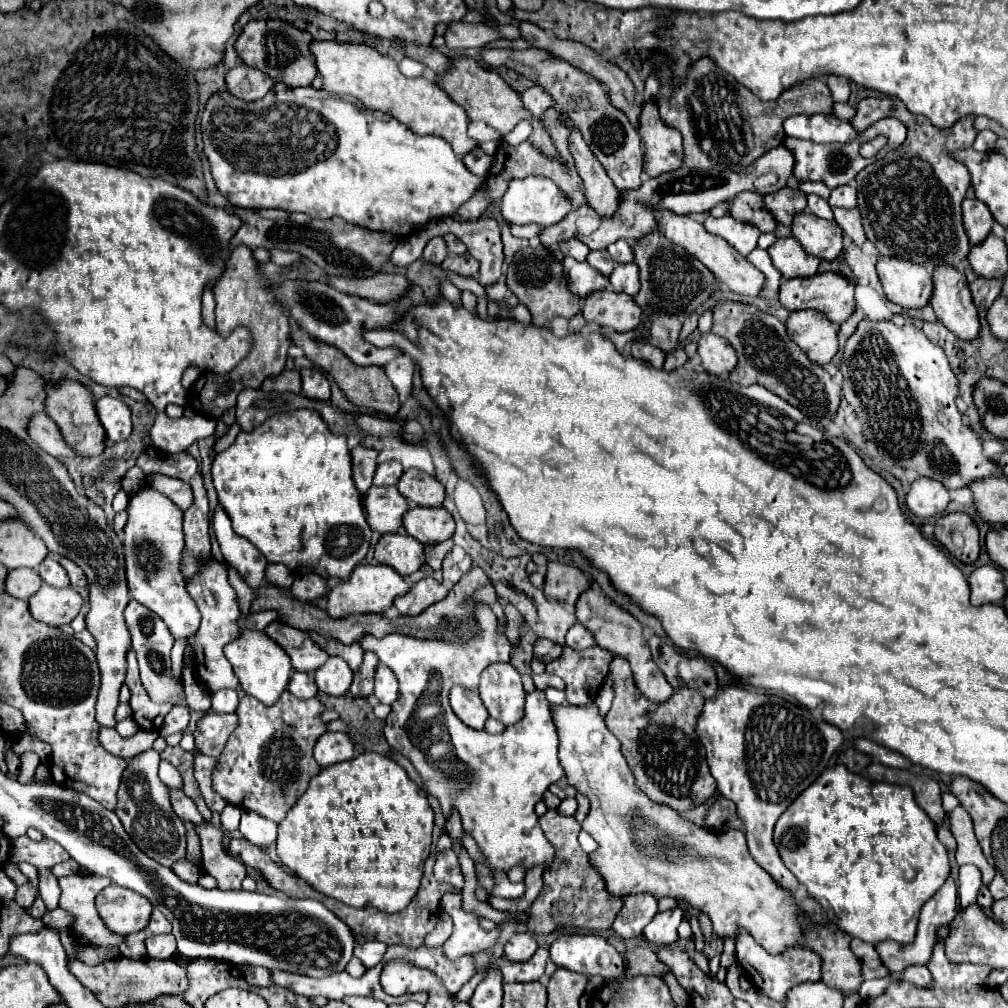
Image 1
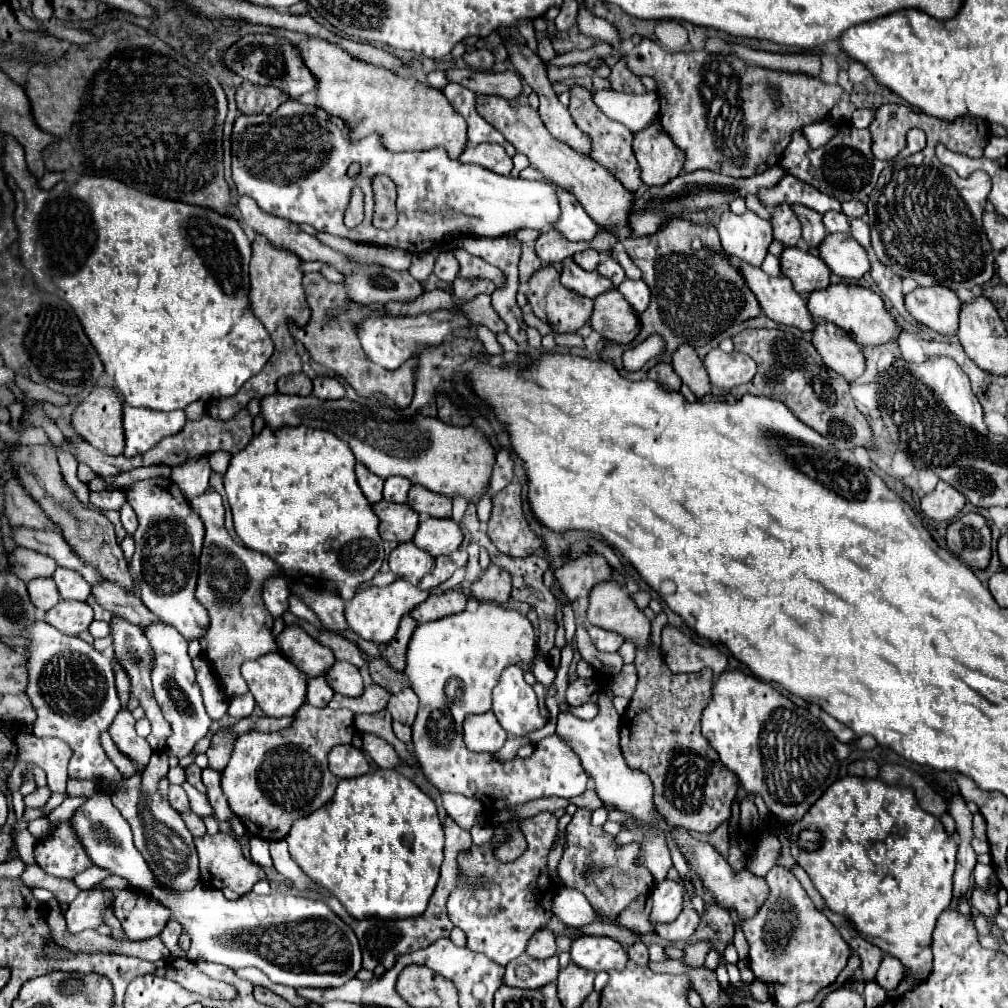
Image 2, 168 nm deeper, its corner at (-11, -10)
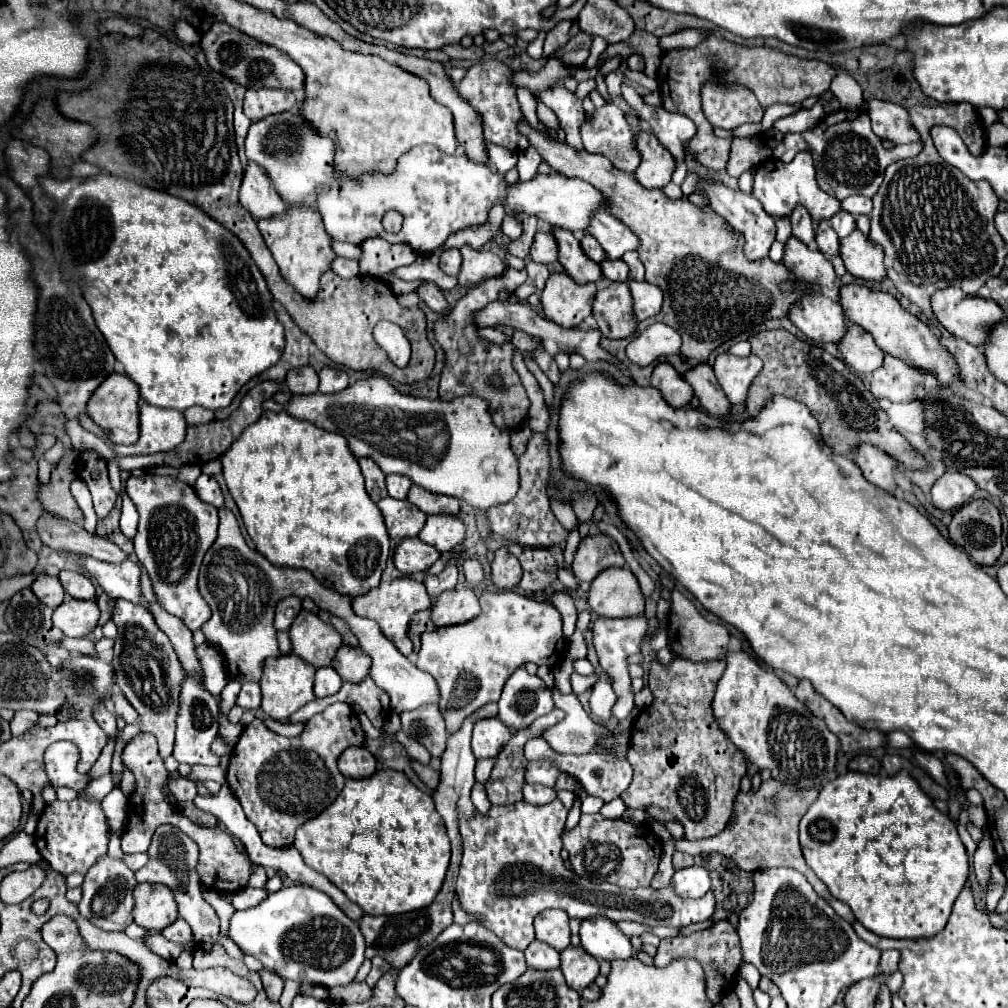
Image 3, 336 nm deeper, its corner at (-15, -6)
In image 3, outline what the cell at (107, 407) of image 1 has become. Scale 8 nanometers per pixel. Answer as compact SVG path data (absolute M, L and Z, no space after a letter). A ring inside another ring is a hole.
M141 404L141 438L131 446L116 446L117 456L155 454L177 448L185 438L185 418L179 410Z

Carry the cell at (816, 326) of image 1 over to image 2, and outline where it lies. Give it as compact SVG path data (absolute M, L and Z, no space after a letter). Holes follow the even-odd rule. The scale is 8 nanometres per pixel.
M819 322L811 334L811 344L829 370L835 370L845 380L855 380L863 374L865 358L861 346L845 330L831 322Z

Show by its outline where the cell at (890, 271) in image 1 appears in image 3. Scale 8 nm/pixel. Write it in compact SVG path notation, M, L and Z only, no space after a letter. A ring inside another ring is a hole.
M945 288L945 290L939 290L933 298L931 298L931 306L933 306L933 312L937 316L937 320L957 338L963 338L967 340L969 344L973 346L983 346L987 344L989 340L989 332L991 328L1005 318L1003 314L1003 308L993 302L993 300L985 300L985 298L979 298L979 296L967 296L963 294L963 290L959 288Z

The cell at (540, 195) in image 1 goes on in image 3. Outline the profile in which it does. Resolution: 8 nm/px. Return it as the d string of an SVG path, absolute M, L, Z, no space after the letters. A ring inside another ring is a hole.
M597 212L591 220L587 234L595 236L609 258L623 258L625 252L639 248L639 238L631 234L631 230L619 222L613 214Z

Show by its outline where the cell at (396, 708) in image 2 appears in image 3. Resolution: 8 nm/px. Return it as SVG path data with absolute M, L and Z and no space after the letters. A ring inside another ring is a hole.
M427 704L421 706L419 710L401 712L399 718L401 718L401 730L409 734L409 738L423 744L431 752L431 756L441 758L441 754L447 748L447 738L451 734L445 728L445 720L439 708Z

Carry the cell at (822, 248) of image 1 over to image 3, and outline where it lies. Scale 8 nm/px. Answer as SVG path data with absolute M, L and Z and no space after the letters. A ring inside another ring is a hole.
M859 230L841 240L841 258L849 274L865 282L881 282L887 276L883 262L883 248L875 246Z

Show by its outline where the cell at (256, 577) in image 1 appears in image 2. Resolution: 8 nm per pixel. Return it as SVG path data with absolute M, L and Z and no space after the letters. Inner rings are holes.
M271 576L263 582L263 602L271 616L281 616L287 610L289 584L283 576Z

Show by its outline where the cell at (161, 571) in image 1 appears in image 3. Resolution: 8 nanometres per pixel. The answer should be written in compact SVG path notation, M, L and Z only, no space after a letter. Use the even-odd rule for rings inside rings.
M143 474L139 478L131 476L125 484L125 490L139 512L139 528L137 528L137 534L133 540L135 554L139 558L141 566L151 576L159 604L169 614L181 618L191 630L199 630L211 618L211 608L207 606L207 602L203 600L203 596L197 590L197 574L199 574L199 566L203 562L205 552L211 548L211 544L217 538L217 524L219 524L217 508L203 502L189 484L185 484L173 476L155 476L155 474Z

